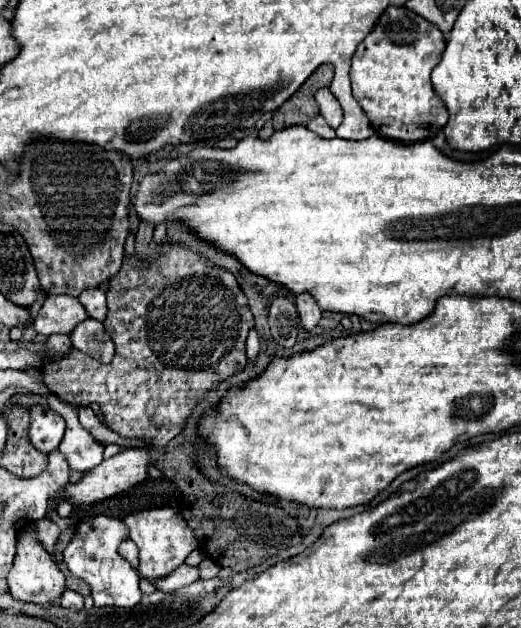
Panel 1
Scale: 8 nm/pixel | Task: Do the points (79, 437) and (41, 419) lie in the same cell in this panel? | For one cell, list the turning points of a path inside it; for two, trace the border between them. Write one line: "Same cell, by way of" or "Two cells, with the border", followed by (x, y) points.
Two cells, with the border (50, 407), (55, 412), (58, 412), (66, 422), (65, 433), (58, 449)

